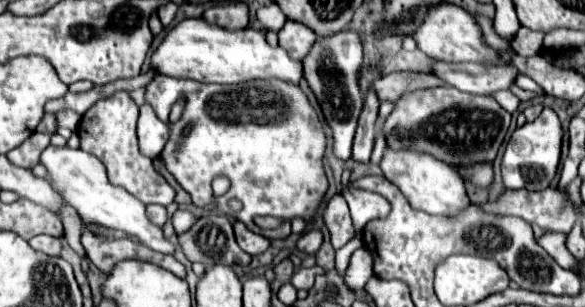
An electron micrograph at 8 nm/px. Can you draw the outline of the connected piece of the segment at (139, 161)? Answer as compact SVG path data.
M118 91L112 97L98 101L90 111L82 115L78 123L80 149L98 157L108 171L108 179L114 185L124 187L144 205L158 203L168 207L174 201L176 191L166 183L166 179L160 173L156 173L152 159L140 153L136 139L136 119L138 119L138 105L130 99L126 91Z

